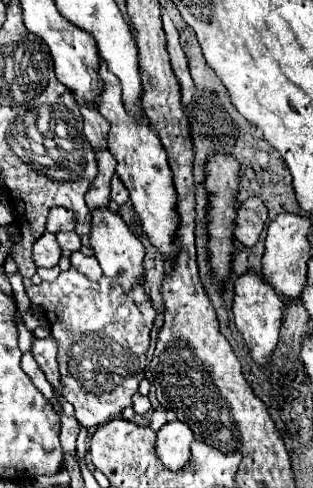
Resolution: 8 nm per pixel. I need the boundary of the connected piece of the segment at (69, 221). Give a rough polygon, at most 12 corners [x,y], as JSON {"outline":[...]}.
{"outline":[[51,208],[47,230],[57,234],[75,228],[73,212]]}

